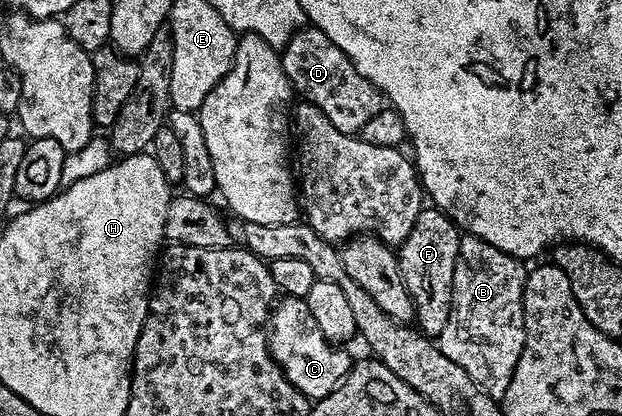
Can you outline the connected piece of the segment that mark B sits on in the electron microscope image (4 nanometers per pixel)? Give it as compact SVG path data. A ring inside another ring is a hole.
M465 234L454 266L450 318L439 337L447 360L455 360L485 394L504 398L525 343L523 288L527 266L520 258L499 252L475 234Z

